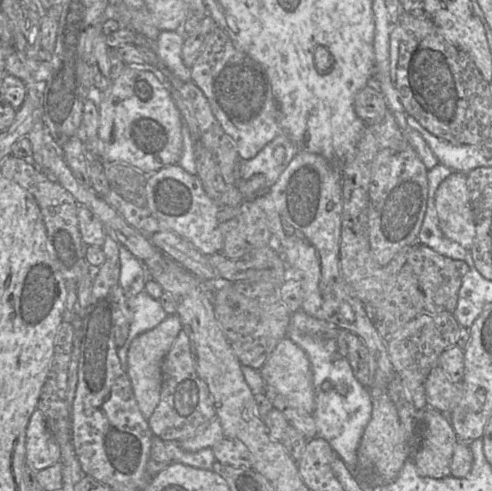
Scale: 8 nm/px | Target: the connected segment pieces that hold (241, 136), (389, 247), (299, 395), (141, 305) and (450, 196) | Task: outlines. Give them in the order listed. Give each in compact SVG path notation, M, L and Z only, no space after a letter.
M216 27L210 34L190 71L192 82L203 92L223 131L234 141L240 159L253 158L282 133L279 107L264 69L240 51L222 28Z
M410 145L403 151L381 151L372 163L368 234L373 259L387 265L404 247L417 243L428 200L428 169Z
M287 337L281 339L259 372L265 384L273 387L289 405L300 412L313 415L315 390L311 364L304 350L292 340Z
M146 290L133 297L128 297L128 307L132 313L129 335L125 344L117 349L118 357L125 369L127 352L133 339L139 334L155 328L169 316L159 300L154 299Z
M453 172L440 183L435 207L444 236L471 250L476 231L465 174Z

